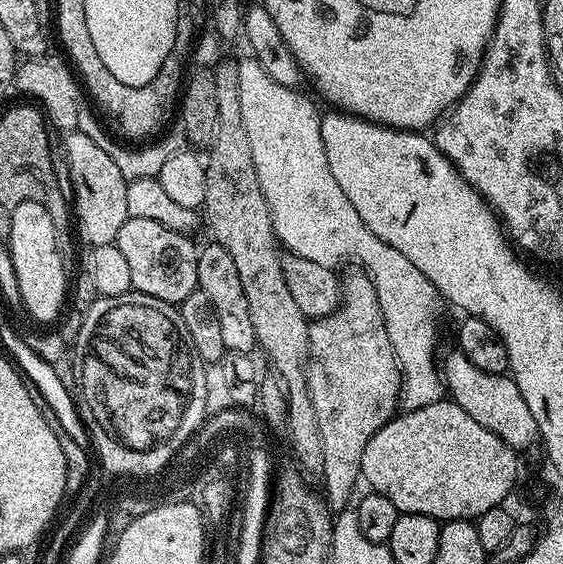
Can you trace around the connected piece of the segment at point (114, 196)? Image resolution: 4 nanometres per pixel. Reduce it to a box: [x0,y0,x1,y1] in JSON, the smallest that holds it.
[64,129,129,247]

